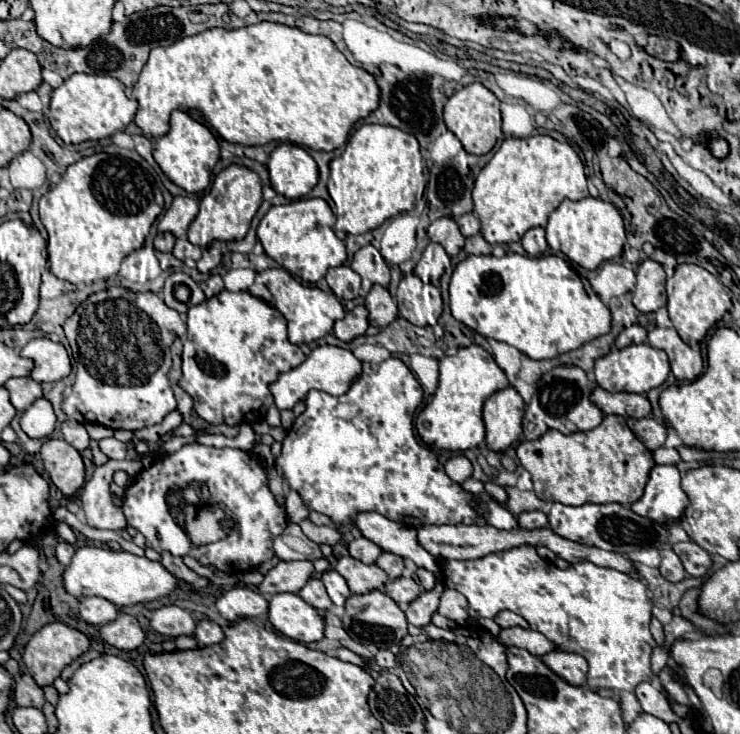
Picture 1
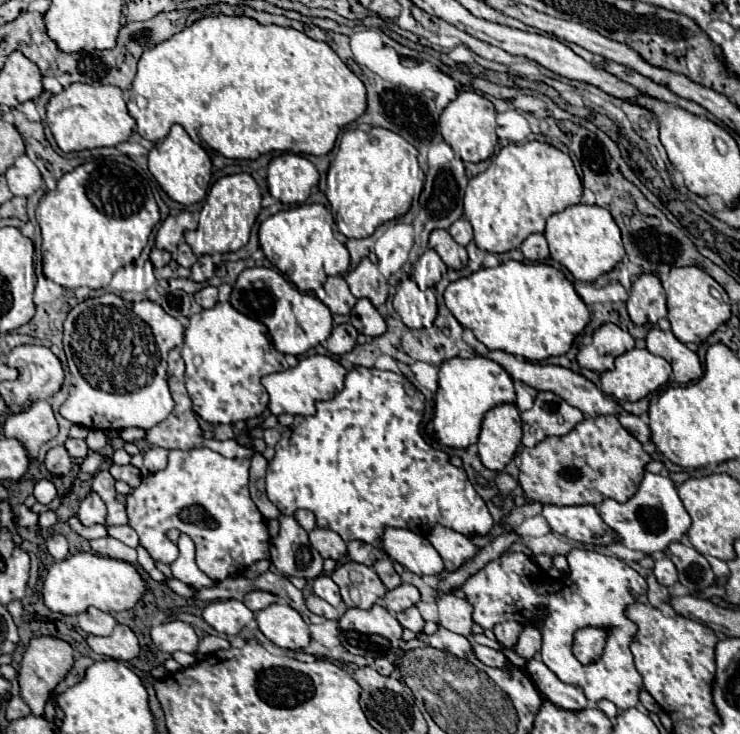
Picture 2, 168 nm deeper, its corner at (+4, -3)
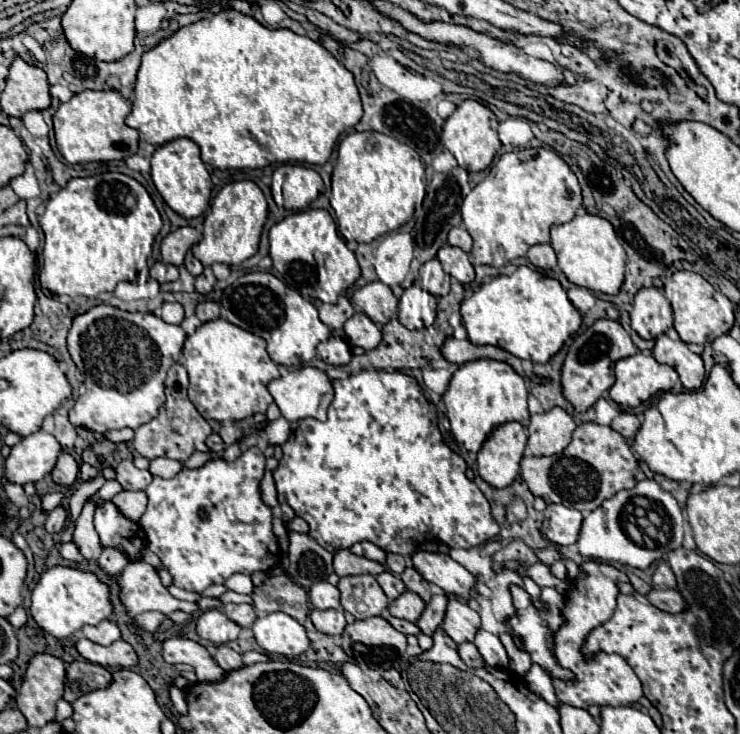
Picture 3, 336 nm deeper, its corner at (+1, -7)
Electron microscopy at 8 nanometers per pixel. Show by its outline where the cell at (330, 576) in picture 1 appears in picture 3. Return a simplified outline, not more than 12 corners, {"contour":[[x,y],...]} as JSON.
{"contour":[[330,582],[310,586],[314,608],[340,608],[340,592]]}

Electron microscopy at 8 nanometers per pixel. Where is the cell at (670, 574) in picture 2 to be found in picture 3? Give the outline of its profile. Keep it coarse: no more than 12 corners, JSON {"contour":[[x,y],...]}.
{"contour":[[664,560],[652,580],[656,588],[676,588],[676,576]]}

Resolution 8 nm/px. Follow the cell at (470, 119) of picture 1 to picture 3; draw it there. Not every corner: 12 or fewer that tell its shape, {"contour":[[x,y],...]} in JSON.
{"contour":[[464,100],[440,143],[464,170],[492,164],[500,148],[494,112]]}

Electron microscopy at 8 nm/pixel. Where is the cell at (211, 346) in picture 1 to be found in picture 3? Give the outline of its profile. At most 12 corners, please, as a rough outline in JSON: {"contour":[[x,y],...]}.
{"contour":[[224,318],[186,338],[188,398],[238,422],[272,404],[264,338]]}

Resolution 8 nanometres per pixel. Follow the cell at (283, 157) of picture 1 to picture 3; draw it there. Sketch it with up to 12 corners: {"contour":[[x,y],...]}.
{"contour":[[282,164],[272,196],[286,210],[304,210],[324,192],[320,174]]}

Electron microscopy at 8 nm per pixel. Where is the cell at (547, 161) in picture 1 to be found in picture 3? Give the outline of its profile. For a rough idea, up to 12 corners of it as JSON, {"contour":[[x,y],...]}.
{"contour":[[554,150],[502,154],[464,198],[476,262],[550,242],[580,206]]}

